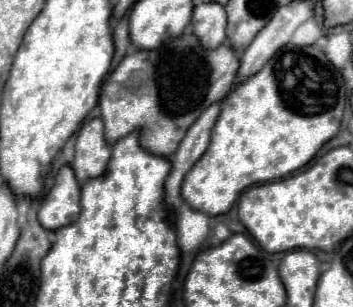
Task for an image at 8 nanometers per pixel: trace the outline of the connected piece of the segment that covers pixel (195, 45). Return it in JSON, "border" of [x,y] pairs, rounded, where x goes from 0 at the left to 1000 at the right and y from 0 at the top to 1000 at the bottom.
{"border":[[[538,91],[448,163],[380,163],[357,176],[283,293],[300,456],[317,469],[380,423],[402,423],[397,463],[414,489],[448,508],[487,508],[561,378],[646,313],[674,221],[680,189],[646,137],[589,163]]]}

